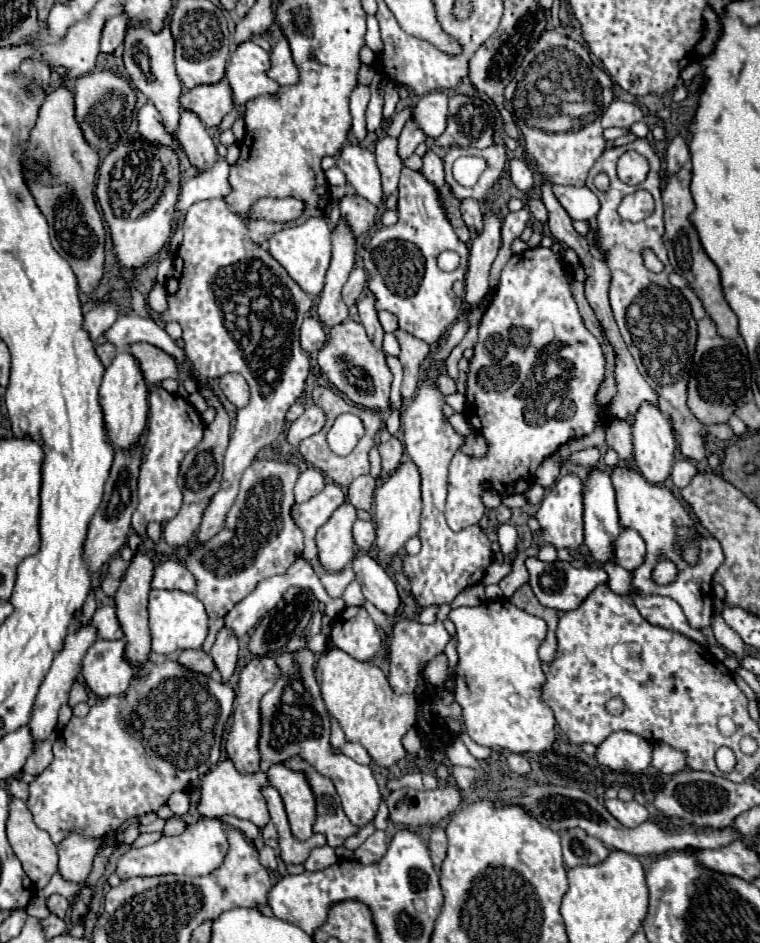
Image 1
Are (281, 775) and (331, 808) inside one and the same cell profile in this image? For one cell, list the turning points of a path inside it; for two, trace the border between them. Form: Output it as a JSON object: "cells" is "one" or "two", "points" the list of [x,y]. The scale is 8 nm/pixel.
{"cells":"two","points":[[285,763],[285,766],[293,770],[303,771],[304,775],[308,778],[308,783],[311,785],[316,800],[314,833]]}

